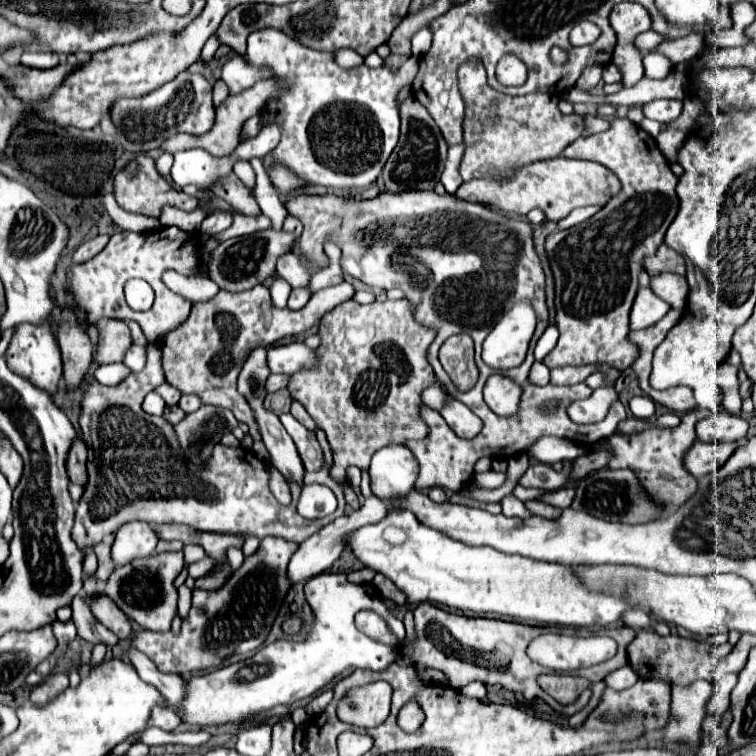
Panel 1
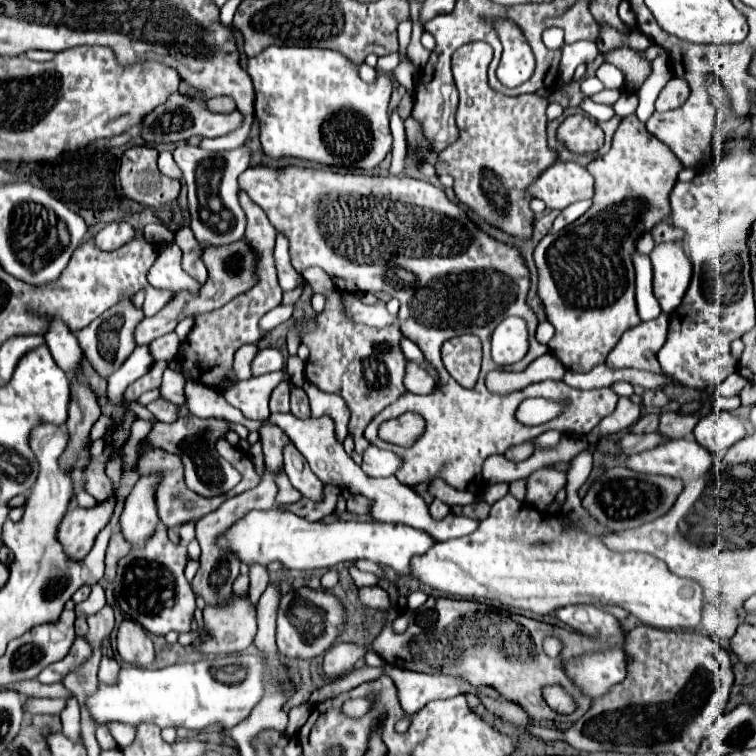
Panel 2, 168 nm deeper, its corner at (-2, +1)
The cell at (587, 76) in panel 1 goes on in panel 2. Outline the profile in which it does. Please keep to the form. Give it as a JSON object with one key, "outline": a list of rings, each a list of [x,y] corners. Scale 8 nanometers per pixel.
{"outline":[[[576,41],[572,45],[564,45],[559,72],[565,85],[573,80],[578,65],[590,63],[596,55],[598,55],[598,47],[594,41]]]}

